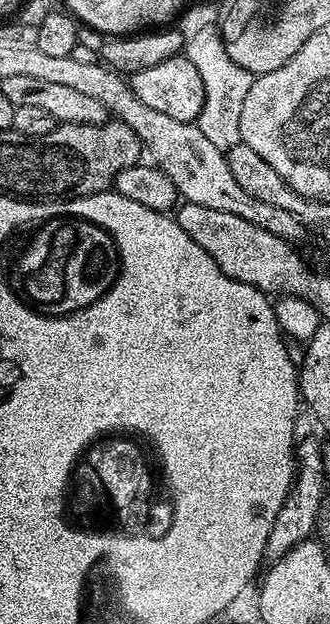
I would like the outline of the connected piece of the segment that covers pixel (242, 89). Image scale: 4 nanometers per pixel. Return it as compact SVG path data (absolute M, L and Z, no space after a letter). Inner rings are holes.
M209 22L199 27L193 34L190 33L183 52L185 57L191 60L191 64L198 69L203 81L204 104L196 120L197 127L211 144L227 152L241 142L240 113L243 112L243 102L247 98L247 92L253 87L255 76L245 68L240 68L227 55L226 46L222 42L216 23Z

